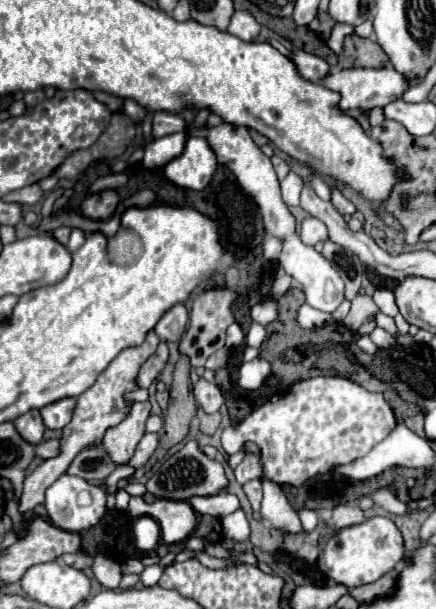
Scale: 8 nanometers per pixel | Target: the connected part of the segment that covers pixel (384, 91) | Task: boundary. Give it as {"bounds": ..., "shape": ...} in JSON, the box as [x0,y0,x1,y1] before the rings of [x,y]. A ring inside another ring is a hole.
{"bounds":[318,65,408,111],"shape":[[[390,65],[384,69],[332,69],[324,81],[318,81],[322,87],[340,93],[338,109],[350,111],[350,109],[374,109],[384,107],[390,101],[400,99],[400,95],[408,89],[408,83],[400,73],[396,73]]]}

